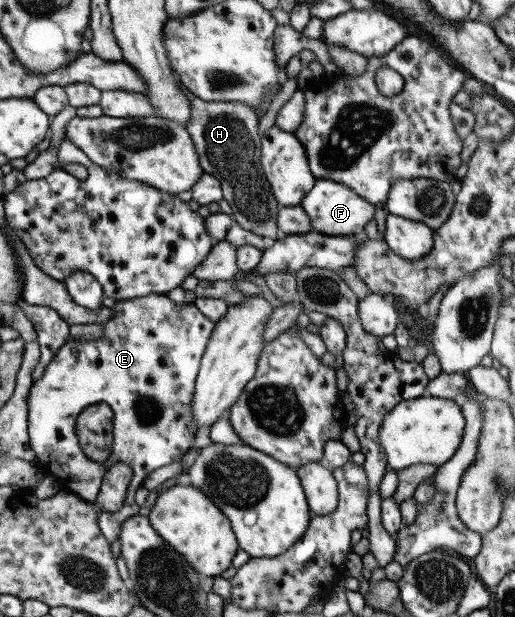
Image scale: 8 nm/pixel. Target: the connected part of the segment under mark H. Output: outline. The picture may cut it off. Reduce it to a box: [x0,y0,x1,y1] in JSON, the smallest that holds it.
[184,91,279,248]

